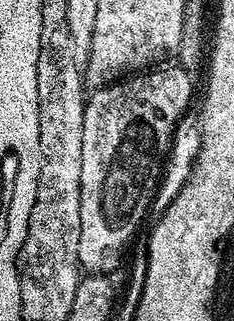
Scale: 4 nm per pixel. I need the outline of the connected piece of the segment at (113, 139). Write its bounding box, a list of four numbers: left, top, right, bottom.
[78,65,191,272]

